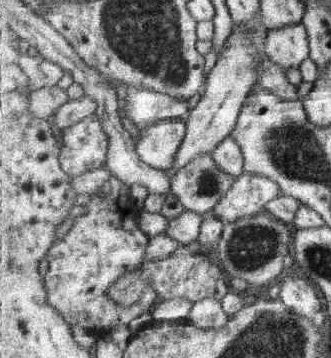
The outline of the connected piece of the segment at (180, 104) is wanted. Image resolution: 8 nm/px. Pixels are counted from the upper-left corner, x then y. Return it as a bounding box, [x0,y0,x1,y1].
[124,86,191,130]

